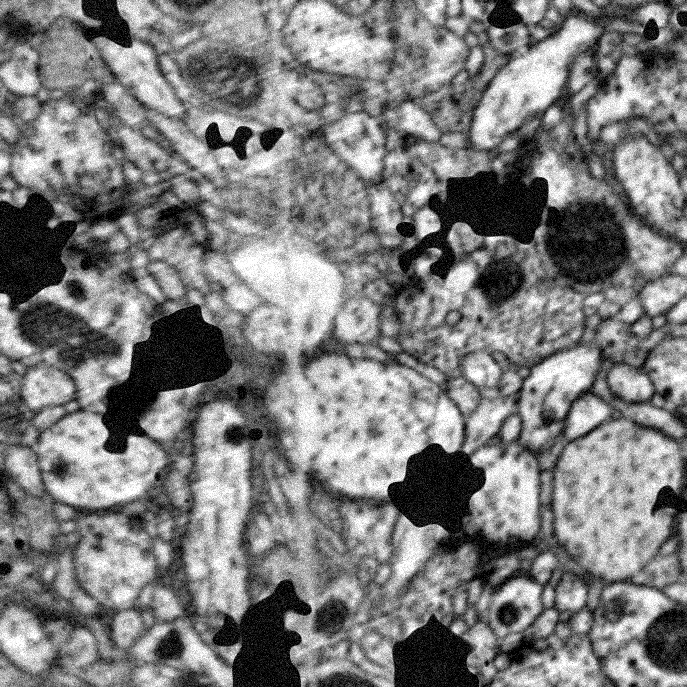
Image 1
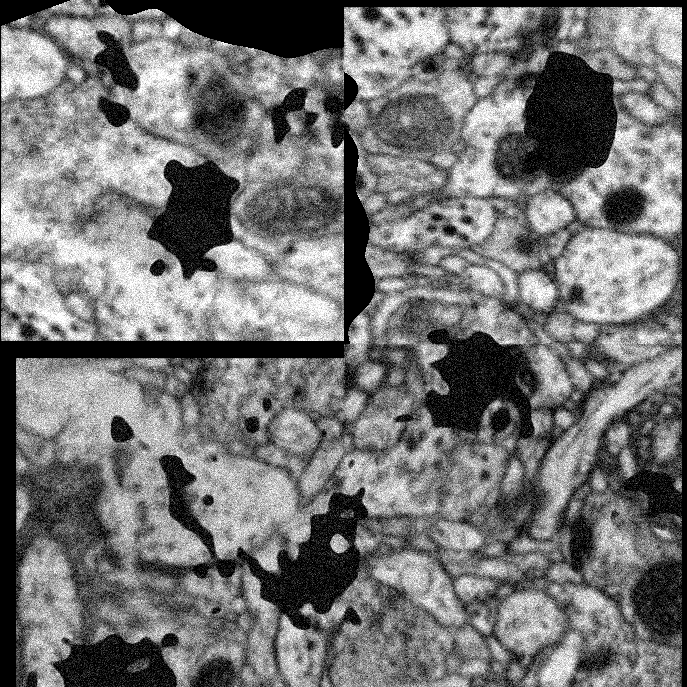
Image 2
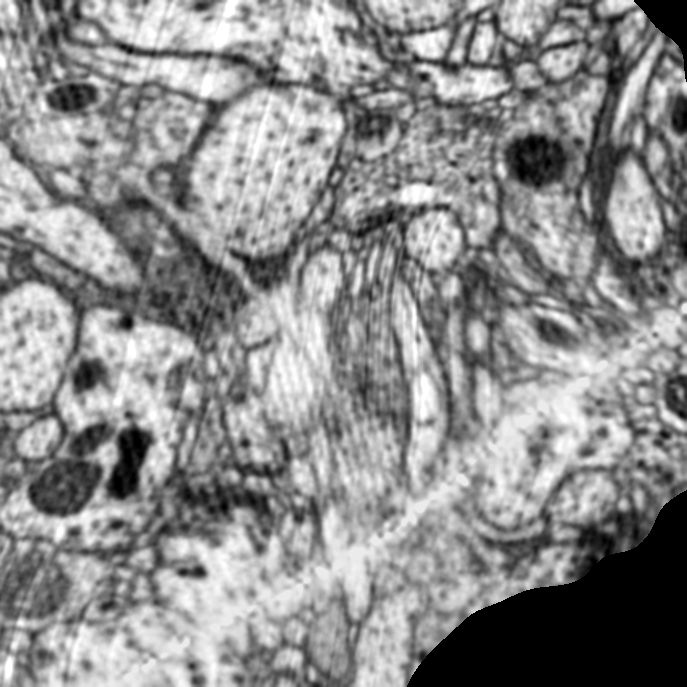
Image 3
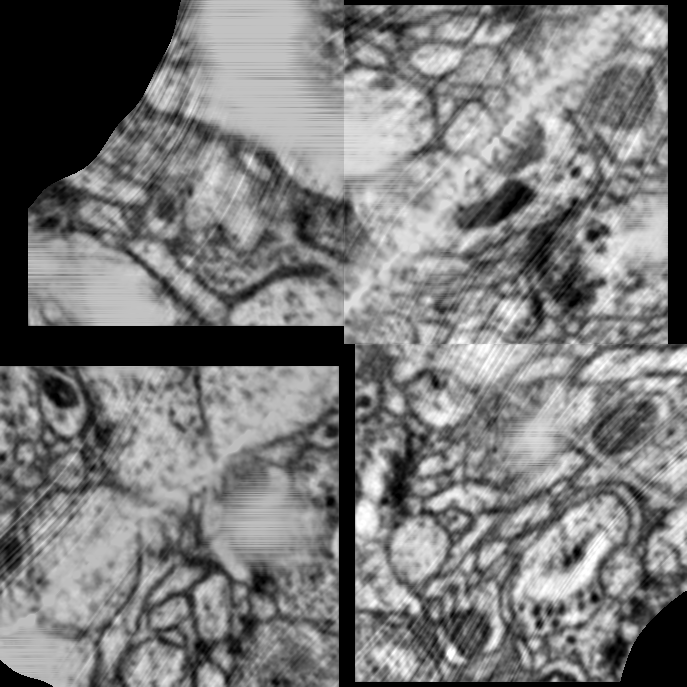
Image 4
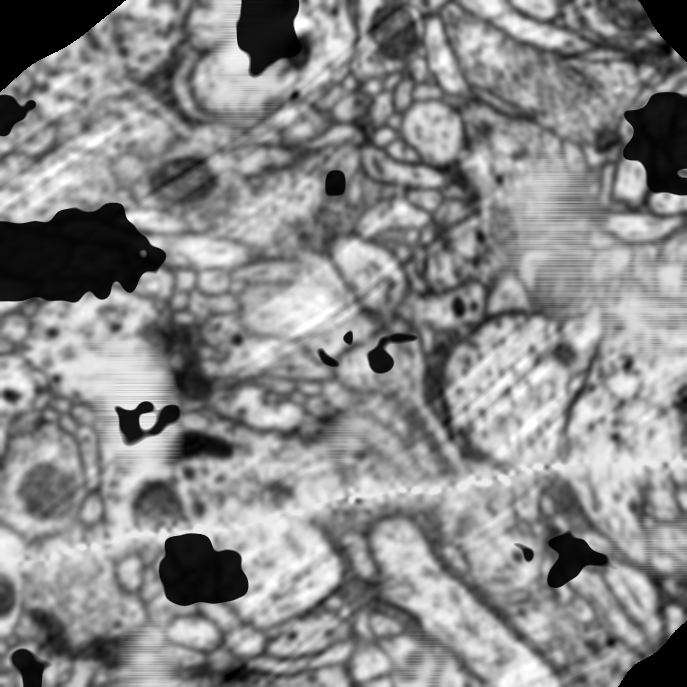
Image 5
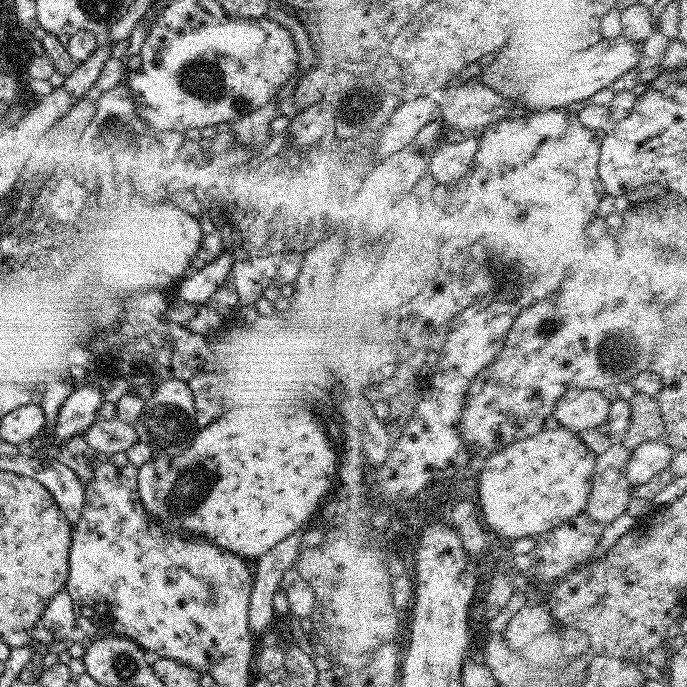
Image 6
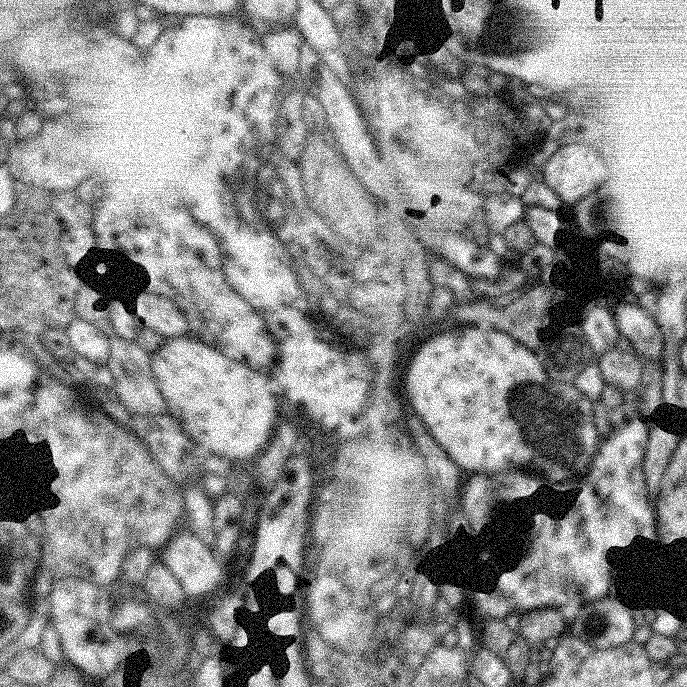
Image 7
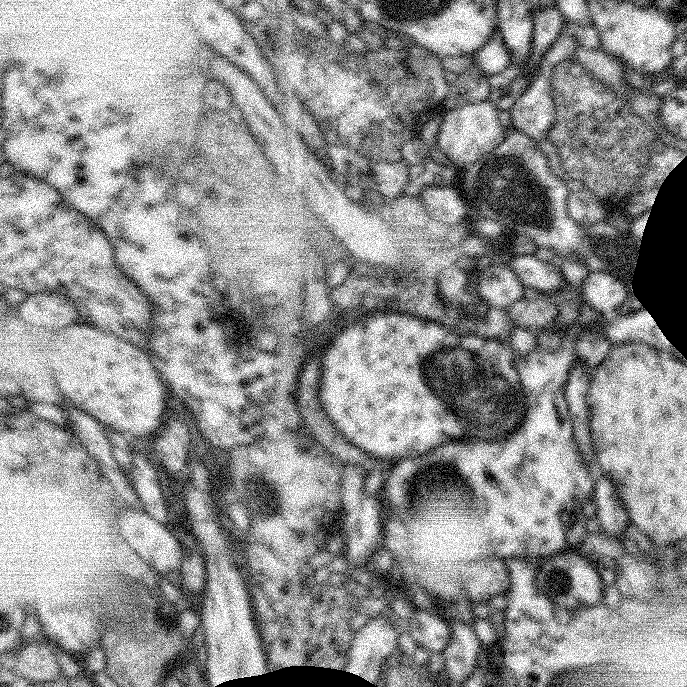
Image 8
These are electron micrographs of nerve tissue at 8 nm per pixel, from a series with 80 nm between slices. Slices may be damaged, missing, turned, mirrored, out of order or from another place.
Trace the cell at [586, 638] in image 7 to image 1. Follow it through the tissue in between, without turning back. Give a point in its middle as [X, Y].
[514, 605]

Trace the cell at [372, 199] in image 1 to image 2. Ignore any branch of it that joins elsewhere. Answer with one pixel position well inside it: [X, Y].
[468, 643]

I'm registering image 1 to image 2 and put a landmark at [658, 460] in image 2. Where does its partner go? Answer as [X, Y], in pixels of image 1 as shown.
[620, 102]

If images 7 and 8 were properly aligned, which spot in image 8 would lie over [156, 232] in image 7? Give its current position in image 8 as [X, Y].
[38, 233]

